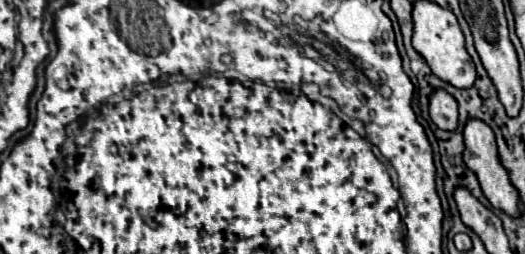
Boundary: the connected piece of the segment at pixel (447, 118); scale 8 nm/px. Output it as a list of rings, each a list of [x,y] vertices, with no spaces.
[[[437,90],[431,100],[429,100],[429,114],[431,120],[441,128],[441,130],[455,130],[459,124],[459,112],[455,98],[447,94],[445,90]]]

